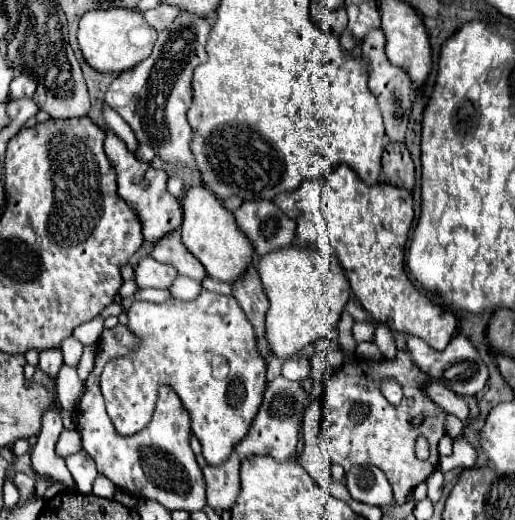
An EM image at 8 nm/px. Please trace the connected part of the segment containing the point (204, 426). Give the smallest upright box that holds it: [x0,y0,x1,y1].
[101,290,267,466]

